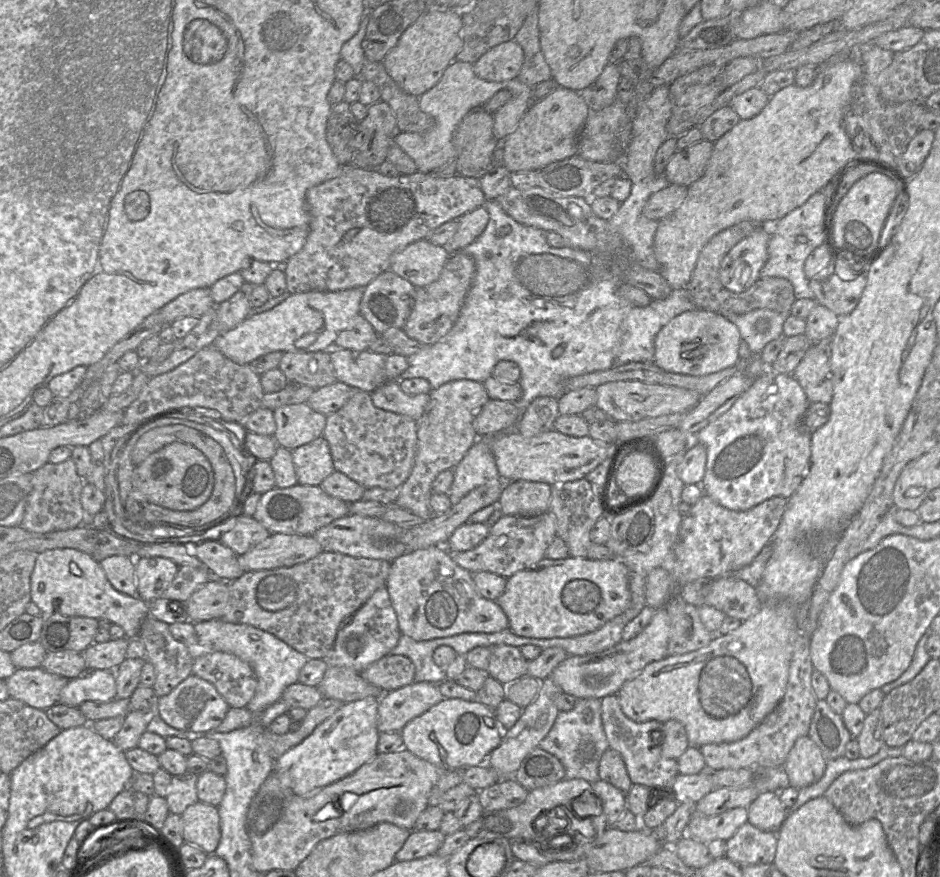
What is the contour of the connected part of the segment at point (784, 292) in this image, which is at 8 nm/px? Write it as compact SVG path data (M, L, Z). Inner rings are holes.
M741 221L715 234L702 249L691 279L686 285L695 308L709 310L721 315L741 315L755 309L770 309L790 315L796 300L791 282L782 277L759 278L751 287L741 293L726 289L720 280L720 265L726 254L742 239L756 231L762 222Z

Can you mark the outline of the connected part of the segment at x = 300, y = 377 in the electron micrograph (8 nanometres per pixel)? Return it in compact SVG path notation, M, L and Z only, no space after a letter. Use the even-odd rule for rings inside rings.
M329 351L284 352L278 368L284 373L288 382L297 382L313 389L337 381Z

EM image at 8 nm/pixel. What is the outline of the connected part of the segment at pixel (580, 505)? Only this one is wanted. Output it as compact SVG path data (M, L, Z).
M586 478L557 483L551 486L551 491L548 512L555 520L557 537L560 537L566 543L570 557L586 558L592 544L590 539L591 529L602 517L598 496L593 492Z

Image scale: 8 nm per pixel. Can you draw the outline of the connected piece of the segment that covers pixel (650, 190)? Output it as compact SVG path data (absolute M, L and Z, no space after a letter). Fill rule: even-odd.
M661 85L653 88L647 99L639 106L636 115L632 121L631 137L627 146L627 150L623 155L623 176L629 178L632 182L631 193L629 197L621 202L619 210L608 220L608 225L612 233L618 233L622 238L622 250L613 254L601 254L593 251L586 251L576 249L573 247L555 248L548 244L546 239L546 232L541 229L523 225L511 216L509 216L499 202L487 201L485 208L489 213L489 222L483 233L471 244L466 246L461 252L470 256L475 263L475 275L466 296L459 317L450 330L450 332L444 336L440 341L432 345L425 345L419 352L407 357L408 368L396 379L400 381L403 379L411 378L424 378L426 379L432 389L436 389L441 385L455 380L467 379L483 383L489 377L492 376L492 371L495 365L499 361L509 360L515 362L521 369L521 376L518 384L522 389L522 397L513 402L520 409L521 413L531 404L533 400L538 397L553 397L559 400L565 394L565 381L574 376L584 375L596 371L603 371L612 368L616 363L616 355L618 353L618 346L620 344L621 335L623 332L623 322L626 319L628 313L633 308L633 305L626 299L622 298L618 293L619 286L624 283L625 271L632 262L636 262L644 268L659 271L660 265L656 259L654 253L654 237L658 227L659 221L647 218L643 214L643 208L649 199L649 197L667 187L670 183L665 177L664 173L658 174L654 168L654 158L658 148L668 138L667 122L672 113L672 104L669 96L669 86ZM503 227L509 227L509 232L503 236L498 237L496 232Z

